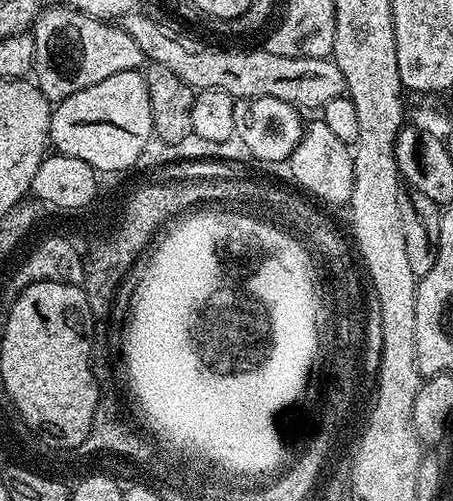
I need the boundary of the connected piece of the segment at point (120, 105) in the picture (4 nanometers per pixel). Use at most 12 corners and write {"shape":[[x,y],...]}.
{"shape":[[139,70],[59,100],[48,137],[98,173],[153,138]]}

